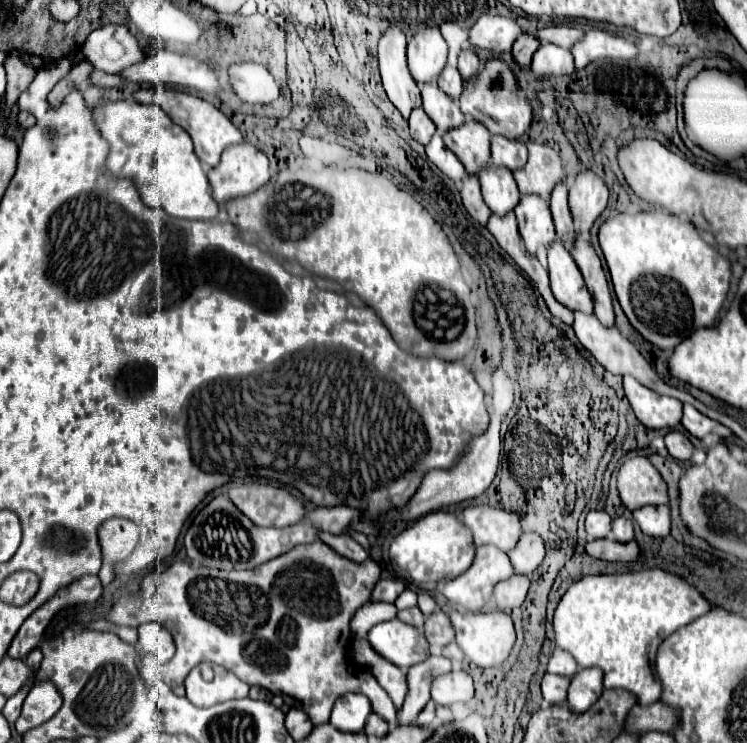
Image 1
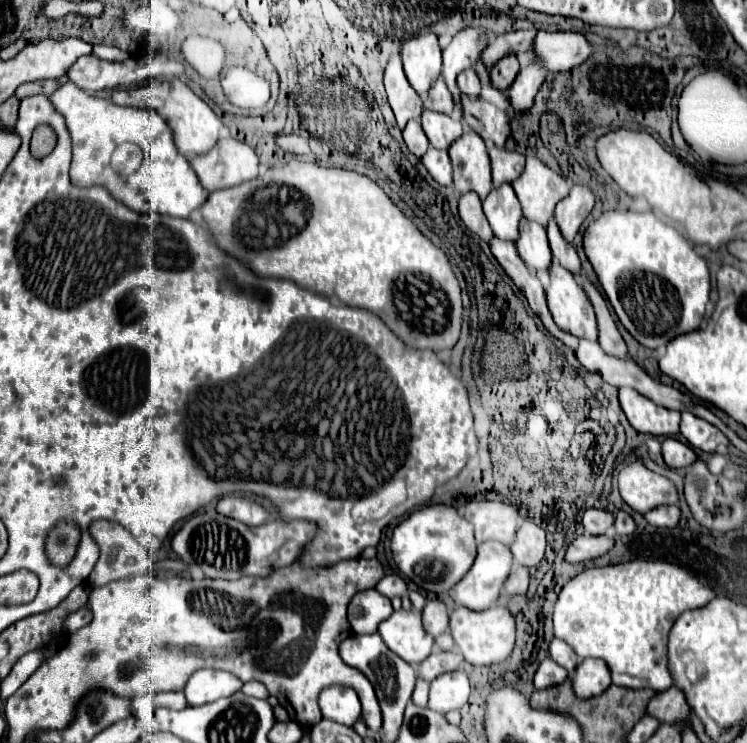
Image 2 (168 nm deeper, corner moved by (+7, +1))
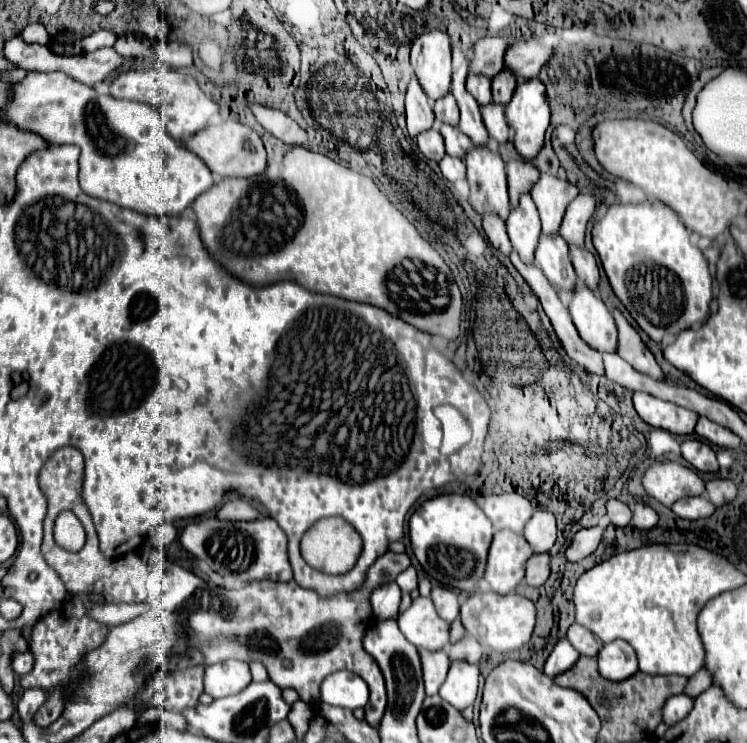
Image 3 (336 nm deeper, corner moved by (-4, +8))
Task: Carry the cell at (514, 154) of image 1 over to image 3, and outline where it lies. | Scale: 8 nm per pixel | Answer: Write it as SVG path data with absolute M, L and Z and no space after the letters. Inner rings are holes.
M515 159L507 163L507 183L509 183L509 197L511 205L515 207L515 201L519 201L519 195L529 193L531 185L539 179L539 169L525 159Z

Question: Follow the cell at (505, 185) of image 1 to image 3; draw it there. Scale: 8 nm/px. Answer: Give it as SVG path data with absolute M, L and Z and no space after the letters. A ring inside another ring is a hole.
M531 195L519 197L519 205L511 207L505 225L507 225L509 239L513 243L513 249L519 253L519 257L523 257L523 261L533 261L541 225L539 225L535 203L531 201Z

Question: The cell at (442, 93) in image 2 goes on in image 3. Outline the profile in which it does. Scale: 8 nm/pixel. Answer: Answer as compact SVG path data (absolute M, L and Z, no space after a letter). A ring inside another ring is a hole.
M451 95L435 101L435 117L437 121L447 121L451 125L459 123L459 107Z

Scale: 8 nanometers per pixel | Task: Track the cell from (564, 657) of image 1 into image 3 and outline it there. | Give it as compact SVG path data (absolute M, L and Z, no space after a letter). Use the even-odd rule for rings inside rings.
M573 623L567 631L567 639L571 641L571 645L579 651L579 655L587 655L587 657L595 657L601 649L601 641L589 631L583 629L581 625Z

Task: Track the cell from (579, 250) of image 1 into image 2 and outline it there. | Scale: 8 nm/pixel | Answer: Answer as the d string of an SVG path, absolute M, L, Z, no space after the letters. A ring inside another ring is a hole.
M584 280L584 290L596 310L596 320L598 320L598 342L600 342L600 348L606 352L606 354L612 354L612 356L620 356L622 360L628 360L628 348L626 348L626 342L622 340L610 312L608 312L608 304L606 300L602 298L602 294L594 288L592 282Z

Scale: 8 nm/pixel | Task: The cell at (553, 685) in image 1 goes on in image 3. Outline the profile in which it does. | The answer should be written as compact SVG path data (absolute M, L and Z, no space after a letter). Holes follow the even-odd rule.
M561 639L553 647L553 651L545 663L545 675L555 677L559 673L565 673L577 663L577 659L579 659L579 653L573 649L573 645L567 639Z

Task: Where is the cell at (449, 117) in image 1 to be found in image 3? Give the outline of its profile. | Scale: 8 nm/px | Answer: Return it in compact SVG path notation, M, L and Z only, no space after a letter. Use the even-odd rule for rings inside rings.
M443 123L439 127L439 133L443 135L445 139L445 149L447 153L451 153L453 157L465 157L467 149L471 149L471 139L457 127L457 125L447 125Z

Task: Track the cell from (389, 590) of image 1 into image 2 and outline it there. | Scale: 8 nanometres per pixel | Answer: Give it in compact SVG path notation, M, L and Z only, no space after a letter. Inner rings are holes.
M396 574L384 576L384 578L376 584L376 590L378 590L378 592L382 592L384 596L388 596L388 598L394 598L394 596L404 596L404 594L408 592L406 582L404 582L400 576L396 576Z

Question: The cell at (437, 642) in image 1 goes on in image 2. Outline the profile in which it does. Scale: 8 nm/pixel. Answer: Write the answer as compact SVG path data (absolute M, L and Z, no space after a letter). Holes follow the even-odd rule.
M440 598L428 600L422 614L424 614L424 618L422 618L424 620L424 628L434 638L448 630L448 610L446 610L446 604Z

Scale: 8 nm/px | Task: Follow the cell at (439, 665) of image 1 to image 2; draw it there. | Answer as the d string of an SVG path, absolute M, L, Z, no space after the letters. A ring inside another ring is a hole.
M432 652L424 662L418 666L418 676L424 680L434 680L436 676L452 670L460 670L464 664L464 656L458 652Z

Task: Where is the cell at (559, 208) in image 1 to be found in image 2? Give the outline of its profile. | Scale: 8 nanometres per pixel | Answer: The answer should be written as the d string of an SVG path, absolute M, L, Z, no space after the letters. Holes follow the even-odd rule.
M550 220L550 224L548 224L548 242L550 242L550 248L552 248L552 254L554 254L554 260L560 264L560 266L564 266L566 270L570 270L574 276L580 276L580 258L578 258L578 254L576 254L576 250L572 248L572 244L568 244L564 238L562 238L562 234L560 234L560 230L556 228L556 222L554 220Z

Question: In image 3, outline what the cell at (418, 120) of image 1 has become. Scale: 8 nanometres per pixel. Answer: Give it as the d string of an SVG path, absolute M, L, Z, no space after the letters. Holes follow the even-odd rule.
M429 129L425 133L417 135L417 145L421 149L421 153L433 161L441 161L441 157L445 155L445 145L443 145L443 137L439 131Z

